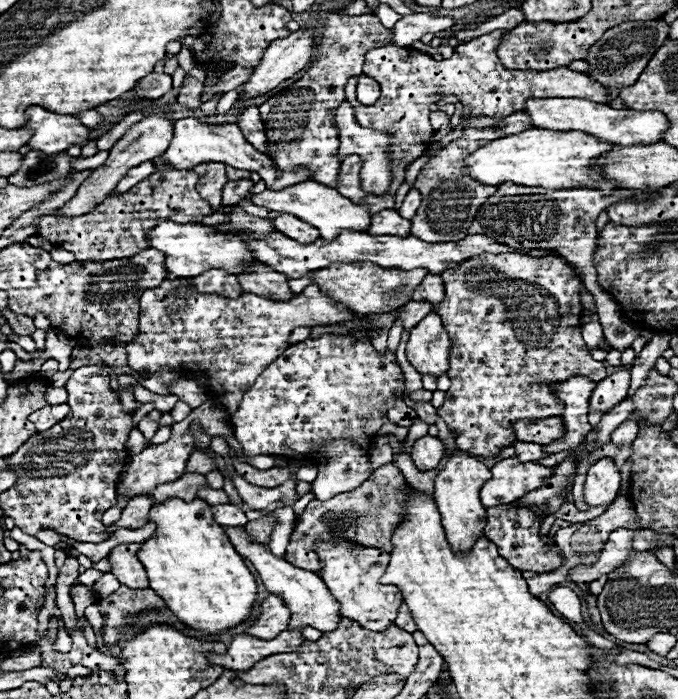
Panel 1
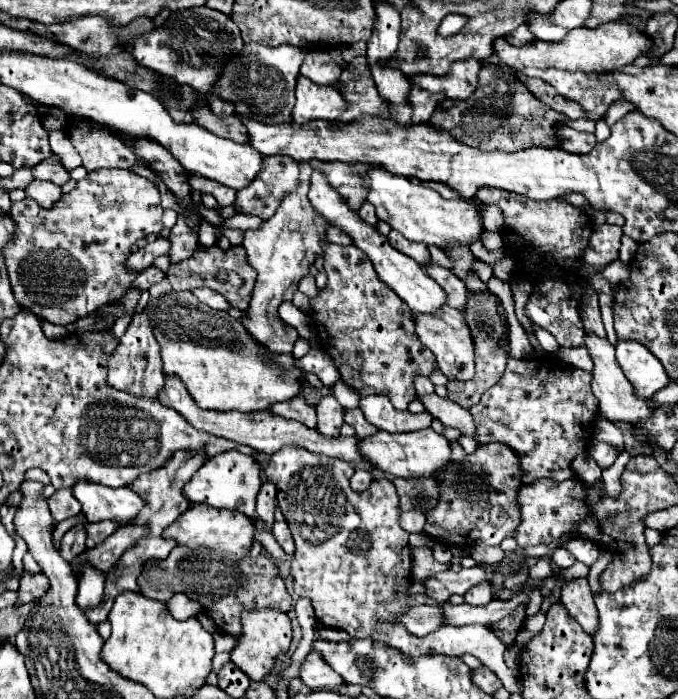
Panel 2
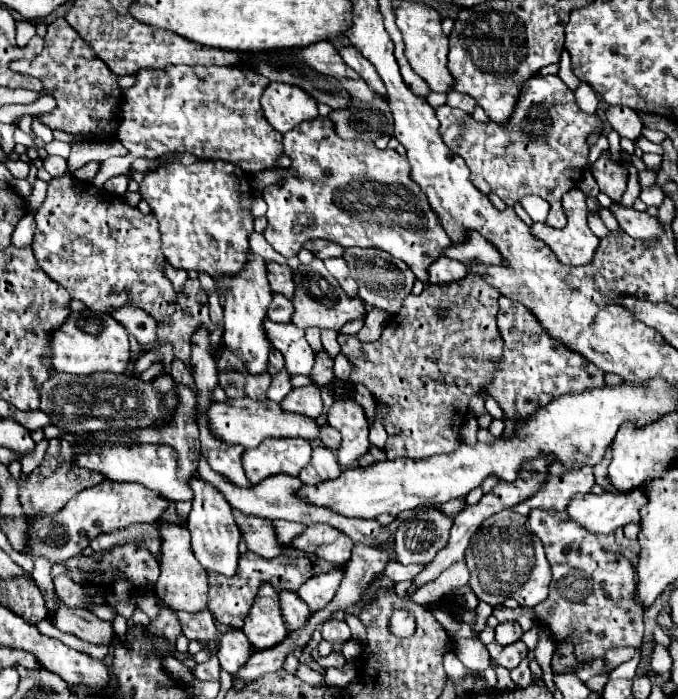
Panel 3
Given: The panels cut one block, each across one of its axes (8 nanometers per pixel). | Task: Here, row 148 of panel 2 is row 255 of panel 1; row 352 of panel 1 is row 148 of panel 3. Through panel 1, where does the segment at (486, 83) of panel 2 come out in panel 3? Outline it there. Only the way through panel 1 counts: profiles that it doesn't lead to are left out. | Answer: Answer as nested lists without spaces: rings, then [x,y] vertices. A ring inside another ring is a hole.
[[[558,76],[530,78],[520,92],[512,118],[504,126],[476,122],[470,114],[446,104],[436,110],[436,116],[446,146],[464,158],[470,172],[482,176],[506,206],[514,206],[522,196],[536,194],[550,202],[548,224],[554,228],[566,226],[560,200],[568,190],[576,188],[590,166],[588,136],[602,134],[602,120],[598,114],[582,112],[576,106],[574,92]]]

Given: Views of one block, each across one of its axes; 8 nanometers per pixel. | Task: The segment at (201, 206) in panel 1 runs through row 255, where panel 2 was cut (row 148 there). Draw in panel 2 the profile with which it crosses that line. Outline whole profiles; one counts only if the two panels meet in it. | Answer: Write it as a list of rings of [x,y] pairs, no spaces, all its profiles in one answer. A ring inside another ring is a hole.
[[[78,120],[78,126],[70,126],[66,136],[74,144],[86,170],[98,168],[132,168],[148,166],[146,160],[136,156],[134,144],[106,128],[96,128],[88,120]]]

